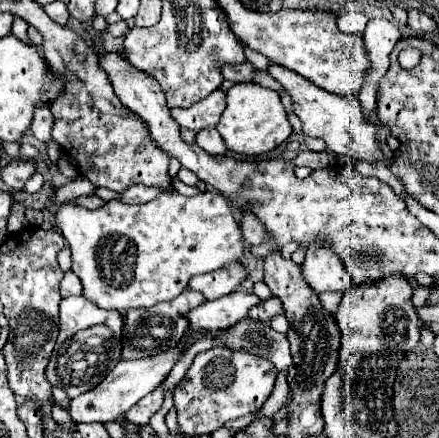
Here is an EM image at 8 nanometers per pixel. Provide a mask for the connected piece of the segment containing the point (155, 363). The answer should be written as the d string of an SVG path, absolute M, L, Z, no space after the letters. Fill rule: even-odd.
M178 344L174 350L168 350L164 354L156 354L152 358L144 360L120 360L114 370L92 390L76 396L70 400L70 416L74 422L114 422L124 418L130 406L134 406L144 394L152 392L160 382L168 376L168 370L172 370L174 362L180 360L180 348Z

